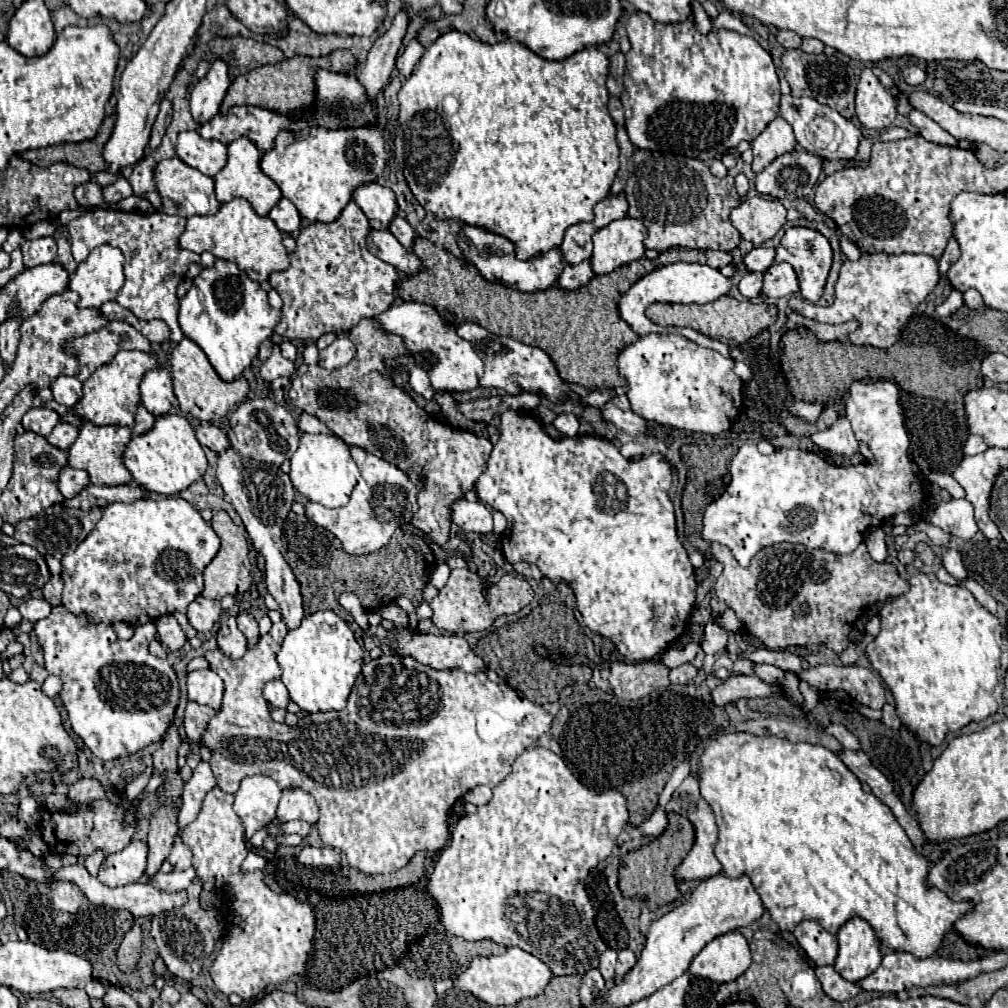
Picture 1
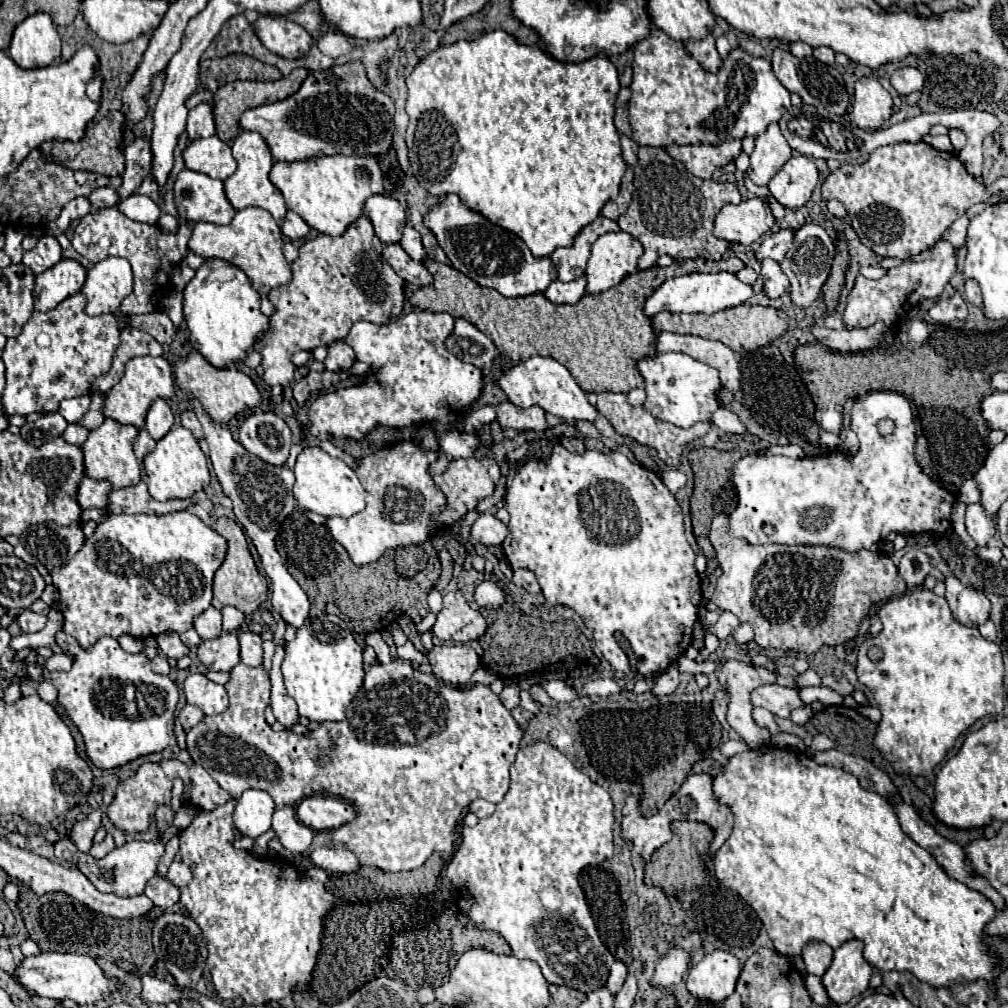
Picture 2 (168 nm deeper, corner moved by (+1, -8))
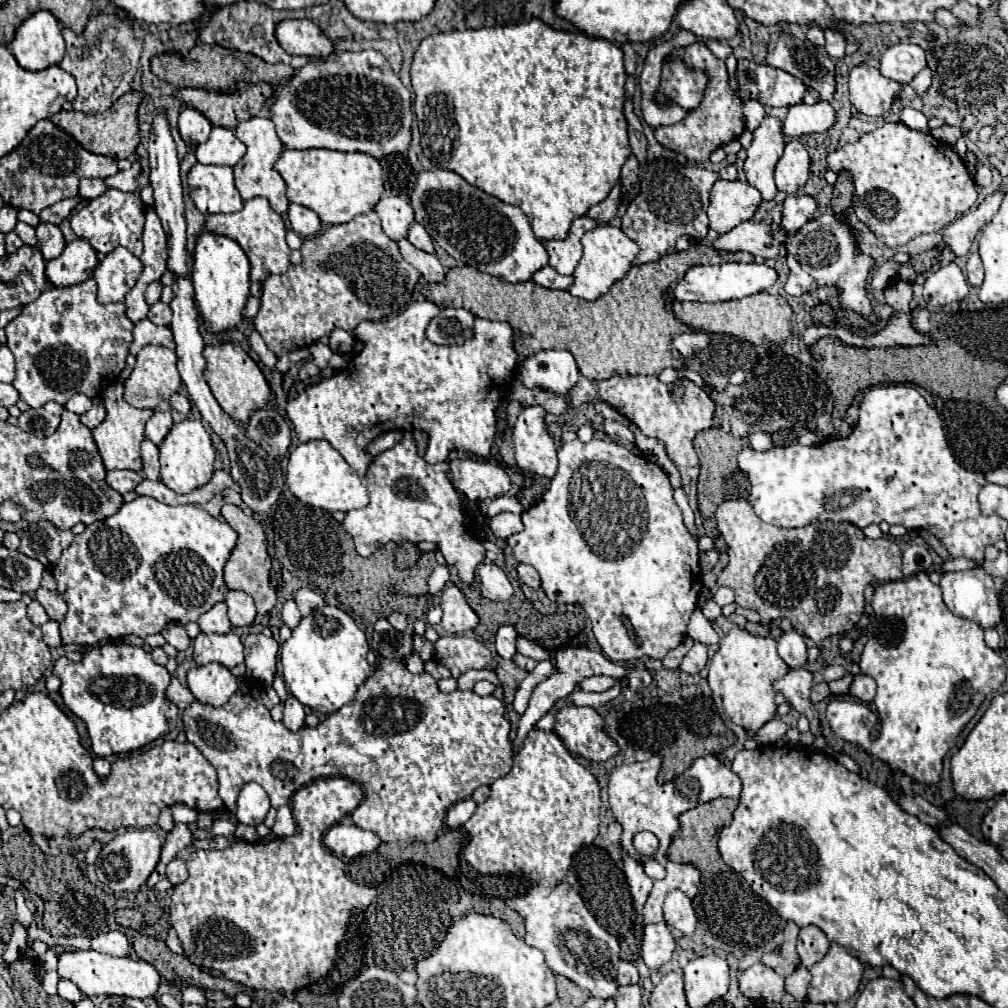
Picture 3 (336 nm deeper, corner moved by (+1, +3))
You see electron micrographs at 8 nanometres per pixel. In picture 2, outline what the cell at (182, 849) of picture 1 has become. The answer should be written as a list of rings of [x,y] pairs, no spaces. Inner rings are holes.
[[[177,858],[177,860],[173,860],[173,864],[169,866],[167,880],[169,880],[171,884],[175,884],[177,888],[183,888],[183,886],[187,886],[189,880],[191,880],[191,870]]]

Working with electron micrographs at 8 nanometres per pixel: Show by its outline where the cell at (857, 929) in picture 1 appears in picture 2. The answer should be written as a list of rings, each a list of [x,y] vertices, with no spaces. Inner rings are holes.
[[[849,940],[835,950],[833,962],[823,974],[823,986],[835,1006],[847,1004],[851,998],[869,988],[873,966],[863,958],[863,944]]]

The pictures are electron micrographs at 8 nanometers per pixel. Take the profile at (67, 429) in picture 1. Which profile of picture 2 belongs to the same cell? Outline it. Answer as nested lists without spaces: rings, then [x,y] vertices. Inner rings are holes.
[[[69,424],[67,430],[63,432],[63,438],[65,438],[69,444],[77,444],[77,446],[81,446],[81,444],[87,440],[89,432],[91,432],[91,430],[87,430],[87,428],[81,426],[81,424]]]

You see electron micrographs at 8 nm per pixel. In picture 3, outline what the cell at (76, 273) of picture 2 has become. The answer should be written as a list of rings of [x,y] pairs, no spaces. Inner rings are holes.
[[[75,239],[65,245],[57,259],[51,259],[45,267],[47,281],[55,287],[67,287],[87,281],[97,267],[97,253],[85,239]]]

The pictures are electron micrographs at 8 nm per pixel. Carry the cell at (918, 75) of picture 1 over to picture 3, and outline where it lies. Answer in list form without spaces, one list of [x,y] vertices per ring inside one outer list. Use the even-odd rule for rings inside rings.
[[[897,43],[881,57],[881,73],[899,83],[909,83],[925,65],[925,51],[911,43]]]

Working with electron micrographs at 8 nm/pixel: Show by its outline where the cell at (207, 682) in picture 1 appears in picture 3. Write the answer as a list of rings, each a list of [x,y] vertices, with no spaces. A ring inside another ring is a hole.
[[[207,663],[189,669],[187,685],[199,703],[221,707],[237,691],[239,679],[233,677],[227,667],[219,663]]]

